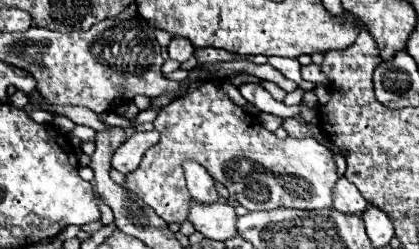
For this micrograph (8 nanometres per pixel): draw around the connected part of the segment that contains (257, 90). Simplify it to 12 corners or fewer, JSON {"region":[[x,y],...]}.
{"region":[[257,83],[239,85],[241,95],[260,112],[299,117],[299,105],[287,107]]}

